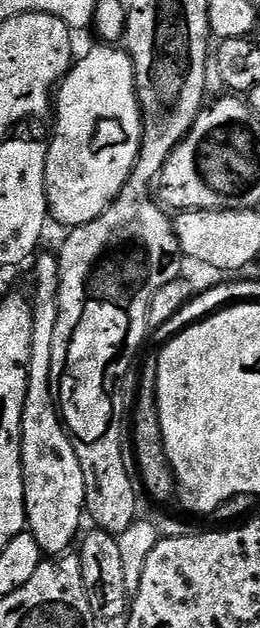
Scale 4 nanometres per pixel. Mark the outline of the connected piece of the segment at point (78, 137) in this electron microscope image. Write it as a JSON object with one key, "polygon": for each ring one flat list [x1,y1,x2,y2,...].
{"polygon":[[109,43,97,46,78,60,65,74,55,93,55,113,57,109,57,134,48,142,45,190,49,204,50,218,64,227,86,225,119,196,127,183,141,150,141,132,145,122,141,119,141,104,137,98,137,80,133,70,133,58,124,48]]}

